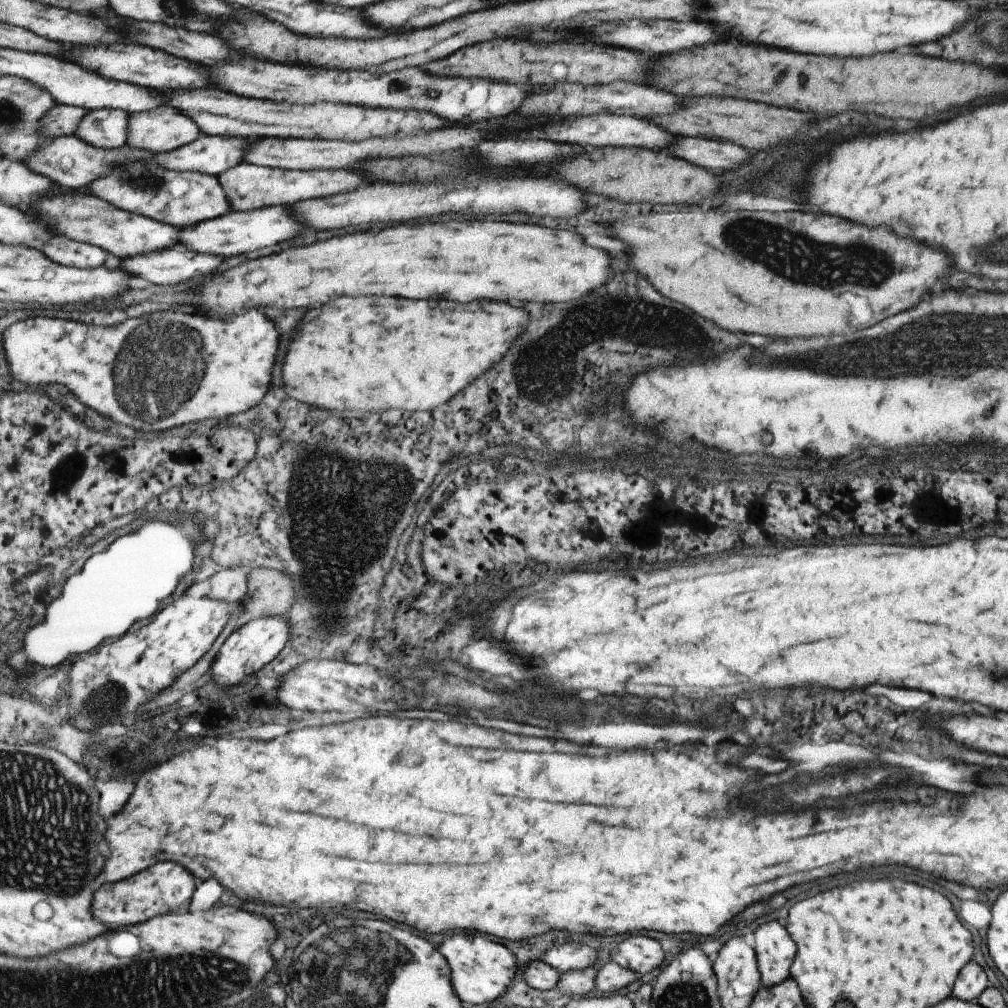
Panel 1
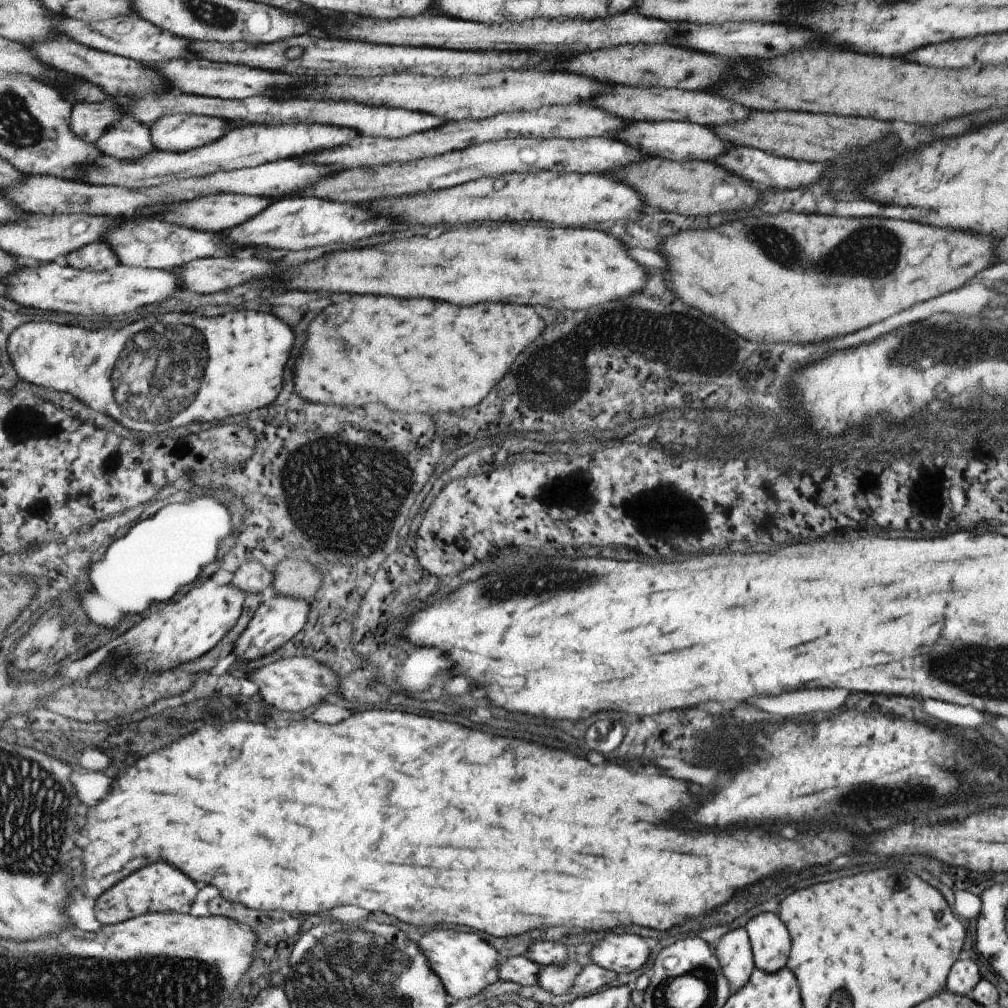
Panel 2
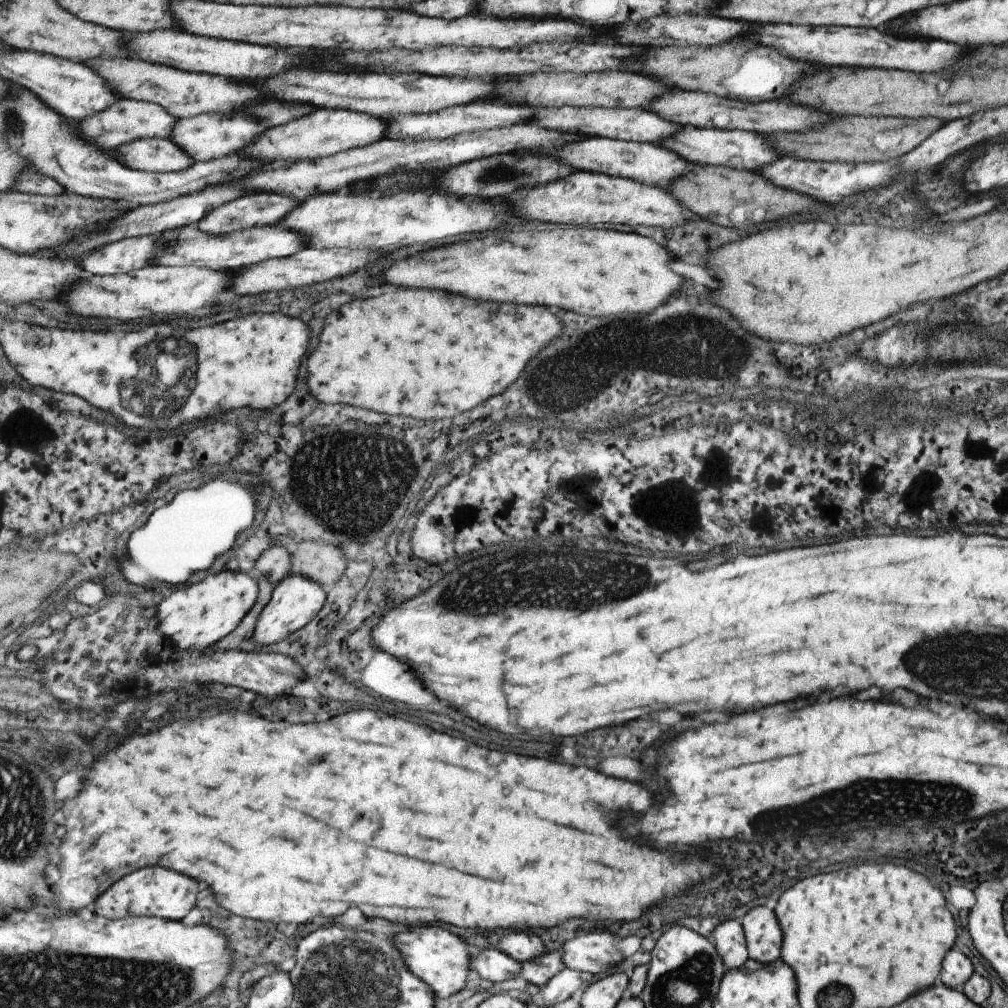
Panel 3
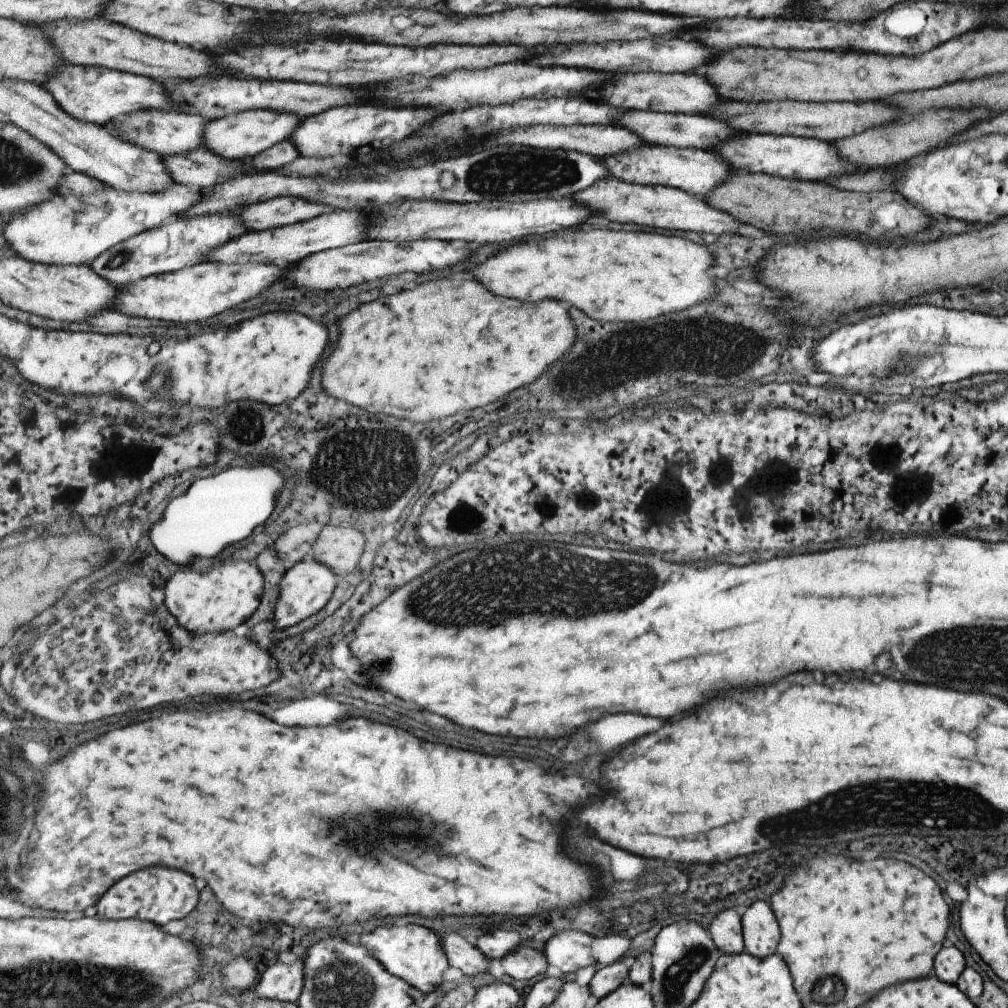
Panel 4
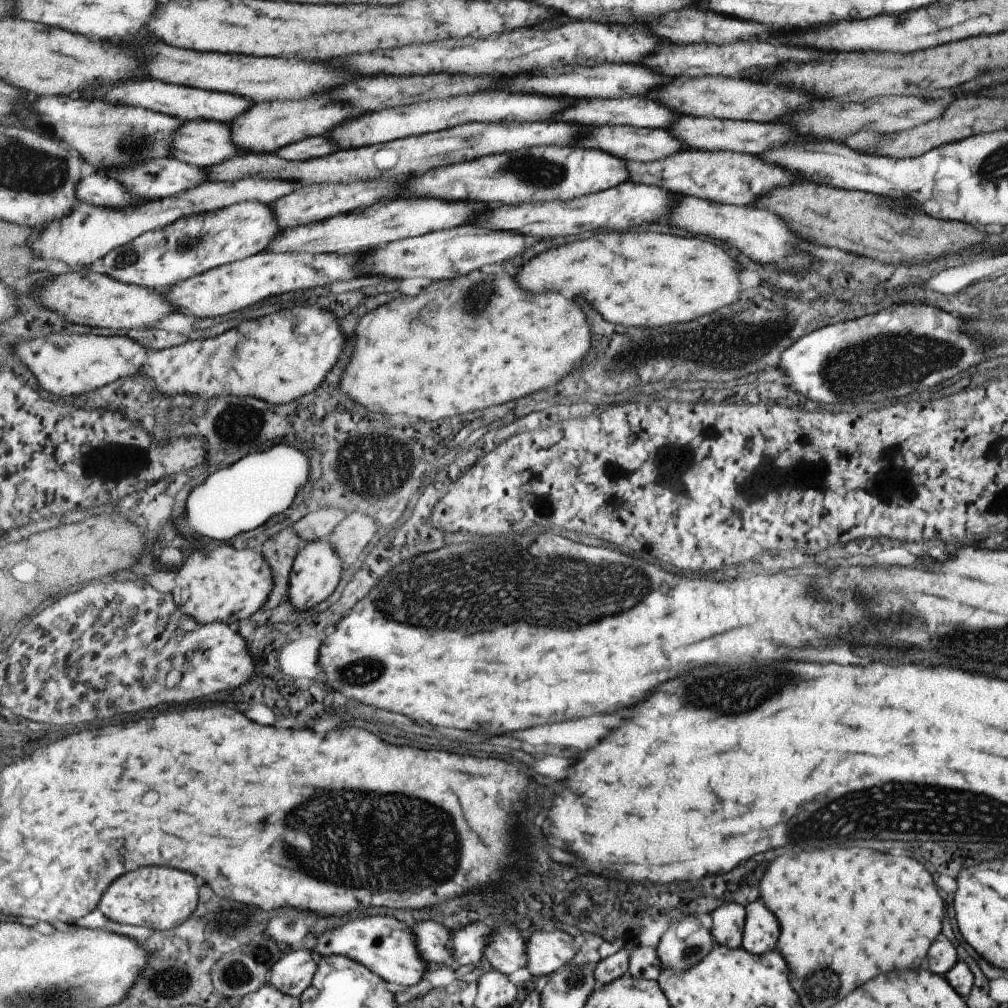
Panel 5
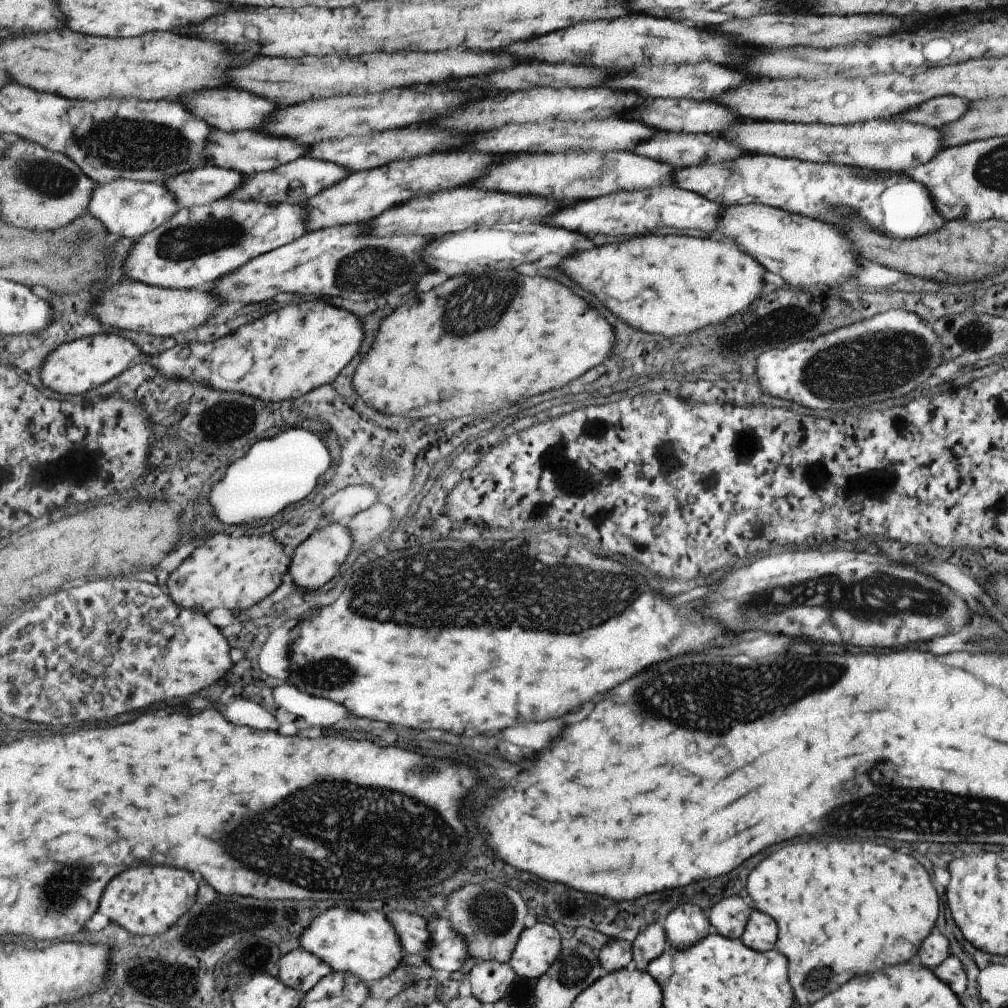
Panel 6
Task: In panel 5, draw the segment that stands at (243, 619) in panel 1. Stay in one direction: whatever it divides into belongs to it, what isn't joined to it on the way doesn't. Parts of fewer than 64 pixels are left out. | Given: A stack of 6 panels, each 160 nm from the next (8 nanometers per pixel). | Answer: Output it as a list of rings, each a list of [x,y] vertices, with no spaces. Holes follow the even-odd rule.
[[[363,513],[347,515],[327,539],[341,557],[345,567],[359,560],[363,550],[377,534],[377,520]]]

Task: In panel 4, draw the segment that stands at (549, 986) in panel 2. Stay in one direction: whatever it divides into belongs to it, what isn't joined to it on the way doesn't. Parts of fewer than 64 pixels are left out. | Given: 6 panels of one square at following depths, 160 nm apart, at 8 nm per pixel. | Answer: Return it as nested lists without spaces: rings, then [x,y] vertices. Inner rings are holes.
[[[519,946],[518,949],[511,954],[508,954],[503,960],[501,960],[504,972],[517,980],[533,980],[541,974],[545,974],[549,970],[548,956],[544,950],[536,950],[533,948]]]

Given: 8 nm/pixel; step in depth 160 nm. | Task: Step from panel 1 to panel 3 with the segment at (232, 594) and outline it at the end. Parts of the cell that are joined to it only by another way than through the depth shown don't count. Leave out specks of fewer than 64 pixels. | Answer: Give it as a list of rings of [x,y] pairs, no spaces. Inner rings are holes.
[[[275,545],[263,553],[256,562],[257,578],[267,577],[275,586],[291,573],[292,550],[285,546]]]

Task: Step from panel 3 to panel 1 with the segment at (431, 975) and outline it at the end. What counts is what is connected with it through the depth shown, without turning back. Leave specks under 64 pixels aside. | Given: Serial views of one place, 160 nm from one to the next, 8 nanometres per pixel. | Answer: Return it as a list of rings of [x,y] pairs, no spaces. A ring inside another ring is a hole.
[[[455,934],[441,945],[441,954],[448,960],[452,983],[461,1000],[472,1005],[485,1005],[499,998],[514,984],[515,976],[522,968],[517,955],[507,946],[489,942],[485,936]]]

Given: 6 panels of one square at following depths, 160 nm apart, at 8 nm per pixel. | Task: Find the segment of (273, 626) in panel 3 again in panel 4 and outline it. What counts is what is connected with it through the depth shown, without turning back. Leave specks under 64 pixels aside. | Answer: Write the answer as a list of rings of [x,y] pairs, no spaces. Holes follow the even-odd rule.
[[[309,557],[298,562],[290,568],[281,579],[281,592],[275,609],[274,623],[279,630],[285,630],[289,626],[299,624],[305,618],[311,618],[313,614],[321,612],[328,606],[337,588],[340,576],[328,566],[321,564]]]

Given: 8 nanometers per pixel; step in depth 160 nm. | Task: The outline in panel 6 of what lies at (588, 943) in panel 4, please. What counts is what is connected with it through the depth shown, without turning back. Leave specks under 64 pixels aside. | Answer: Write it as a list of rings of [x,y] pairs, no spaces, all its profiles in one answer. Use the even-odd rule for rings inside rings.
[[[543,922],[536,923],[524,930],[510,965],[520,977],[539,980],[560,958],[562,949],[559,930]]]

